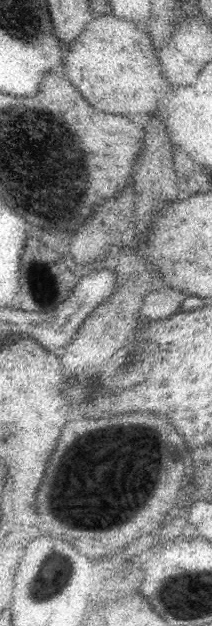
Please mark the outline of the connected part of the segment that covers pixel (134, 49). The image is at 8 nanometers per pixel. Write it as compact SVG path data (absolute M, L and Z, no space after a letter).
M94 16L83 33L69 44L61 72L96 110L143 119L145 115L141 111L151 111L153 101L157 107L159 95L171 91L171 83L163 79L163 67L155 55L155 45L151 43L150 32L153 30L152 25L133 19Z

